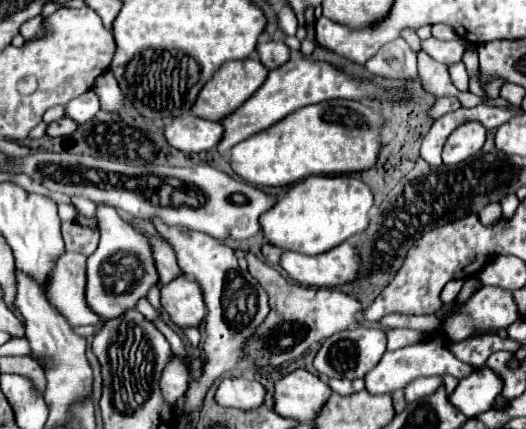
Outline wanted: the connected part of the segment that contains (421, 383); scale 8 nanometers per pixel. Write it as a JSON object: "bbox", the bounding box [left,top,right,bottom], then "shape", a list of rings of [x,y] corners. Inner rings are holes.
{"bbox":[404,376,442,402],"shape":[[[440,376],[416,378],[414,382],[410,382],[410,384],[404,388],[406,402],[414,402],[414,400],[420,400],[420,398],[424,398],[424,396],[432,394],[440,384],[442,384],[442,378],[440,378]]]}

